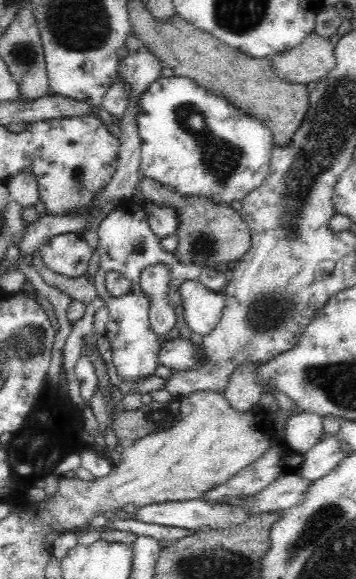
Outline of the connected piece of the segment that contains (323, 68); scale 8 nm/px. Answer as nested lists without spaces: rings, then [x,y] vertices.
[[[310,32],[295,48],[269,58],[275,74],[287,83],[318,83],[335,66],[334,45],[328,37]]]

